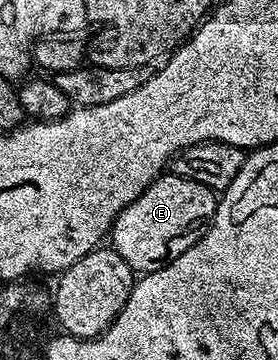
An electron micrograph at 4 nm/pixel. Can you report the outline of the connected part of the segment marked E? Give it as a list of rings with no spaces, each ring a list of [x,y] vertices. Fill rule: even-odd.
[[[164,172],[140,197],[133,199],[133,203],[126,205],[117,214],[109,234],[110,248],[115,249],[117,255],[121,255],[121,259],[125,259],[125,263],[129,263],[129,267],[136,274],[142,275],[157,271],[160,265],[177,259],[177,255],[189,251],[193,243],[201,240],[211,222],[215,220],[216,204],[216,190],[205,187],[193,179],[178,177],[173,172]]]

